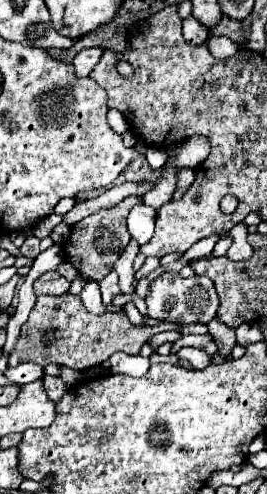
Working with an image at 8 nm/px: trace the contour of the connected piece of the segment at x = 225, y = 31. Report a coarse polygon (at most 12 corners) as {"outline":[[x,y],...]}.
{"outline":[[222,17],[210,35],[226,35],[244,47],[242,23]]}

